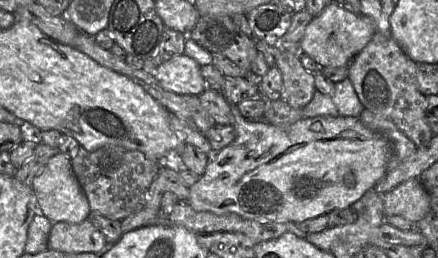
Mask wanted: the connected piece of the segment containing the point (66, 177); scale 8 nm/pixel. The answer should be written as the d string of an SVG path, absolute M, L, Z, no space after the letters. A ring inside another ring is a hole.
M62 152L55 154L34 179L32 189L39 211L53 222L79 223L91 212L88 198L83 192L71 166L70 158Z

